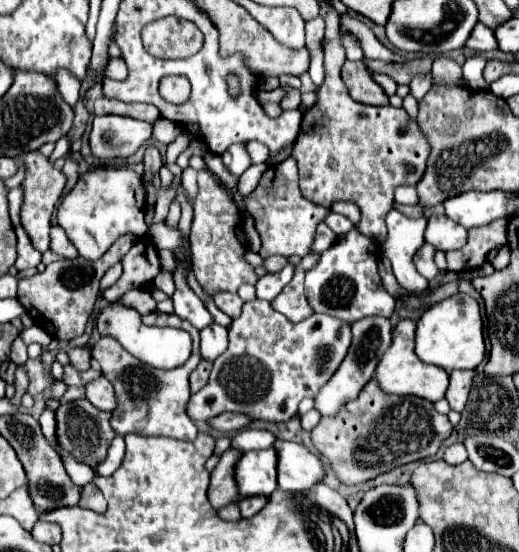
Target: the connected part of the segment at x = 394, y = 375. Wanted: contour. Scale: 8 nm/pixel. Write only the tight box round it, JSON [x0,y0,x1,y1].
[375,319,449,403]

